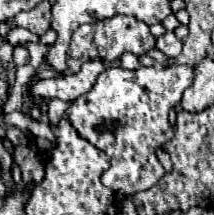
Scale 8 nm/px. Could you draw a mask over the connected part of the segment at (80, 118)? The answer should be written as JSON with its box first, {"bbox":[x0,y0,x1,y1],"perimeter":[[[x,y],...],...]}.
{"bbox":[66,64,194,196],"perimeter":[[[186,64],[152,66],[138,70],[108,68],[102,72],[90,92],[72,102],[66,116],[82,138],[106,152],[110,170],[102,174],[102,184],[116,194],[134,196],[148,190],[162,176],[164,168],[156,158],[156,148],[164,146],[174,136],[174,126],[168,122],[168,112],[178,106],[182,92],[192,84],[194,68]]]}

